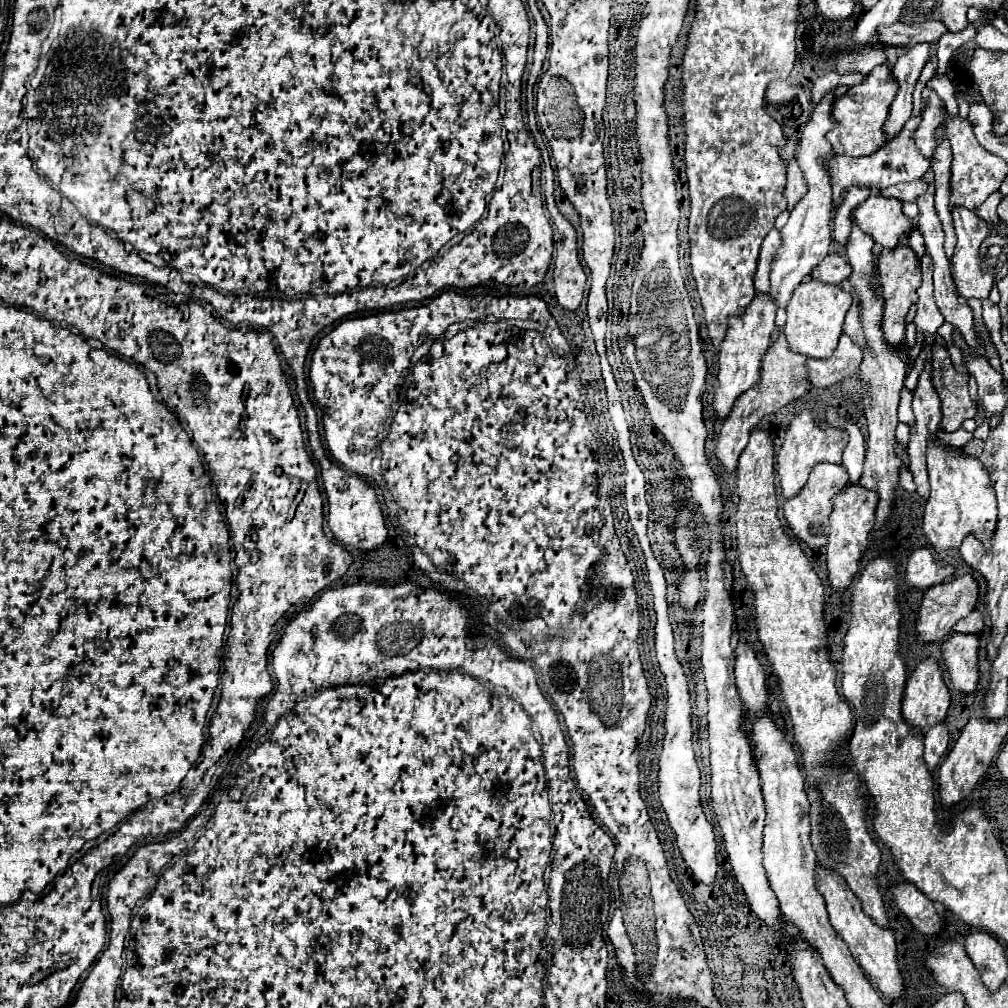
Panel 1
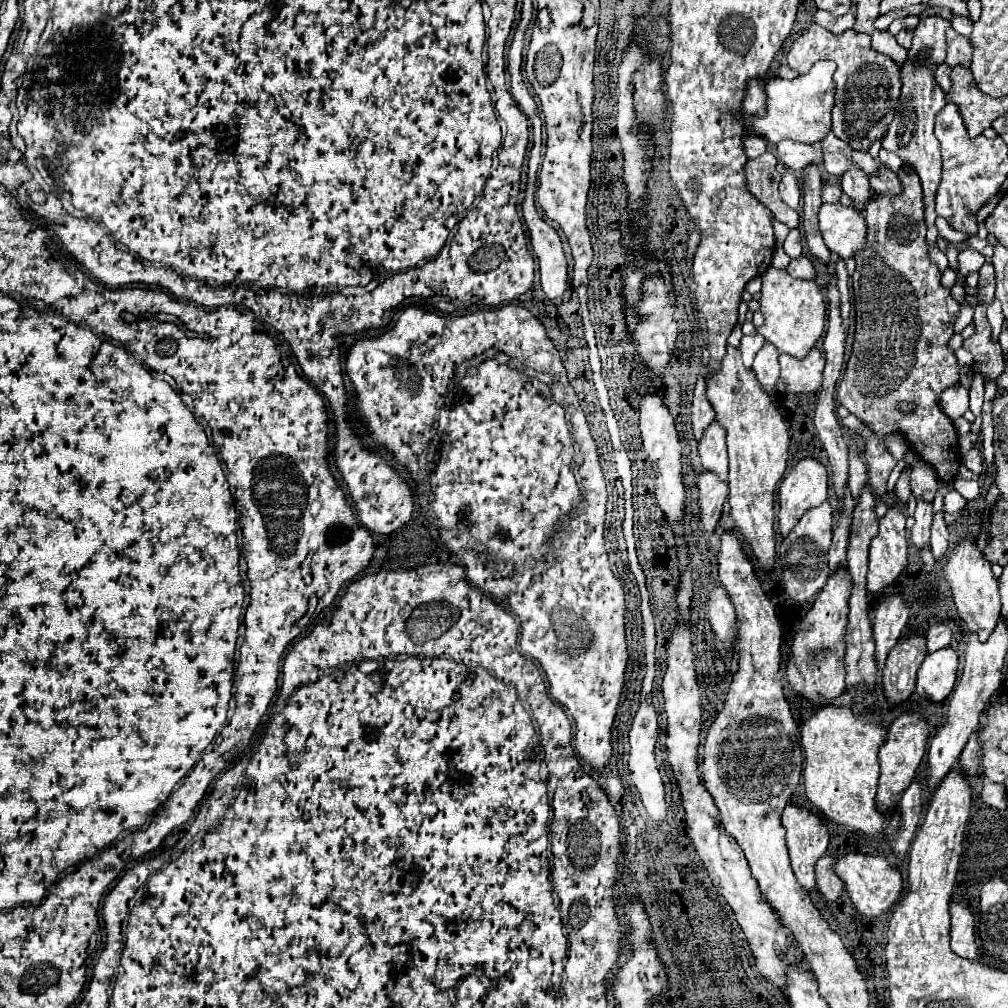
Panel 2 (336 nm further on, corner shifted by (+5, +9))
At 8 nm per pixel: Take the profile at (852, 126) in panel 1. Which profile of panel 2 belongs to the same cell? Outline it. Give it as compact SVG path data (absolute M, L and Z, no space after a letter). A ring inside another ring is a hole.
M819 61L815 63L805 75L797 75L791 81L785 79L769 79L765 83L765 95L767 95L767 105L765 105L765 115L753 115L751 127L757 135L765 137L769 143L779 143L783 139L793 139L799 143L819 143L829 131L831 131L831 107L833 107L833 93L835 93L835 83L833 83L833 67L829 61Z

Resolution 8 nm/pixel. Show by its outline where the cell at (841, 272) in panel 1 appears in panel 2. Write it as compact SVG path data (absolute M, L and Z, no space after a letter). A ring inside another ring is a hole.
M807 257L791 259L787 265L787 273L795 279L815 279L815 267Z

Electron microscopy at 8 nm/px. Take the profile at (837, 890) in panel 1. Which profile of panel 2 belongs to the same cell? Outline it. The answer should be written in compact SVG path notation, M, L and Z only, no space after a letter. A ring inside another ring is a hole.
M789 803L781 813L781 823L787 829L787 849L797 881L807 889L815 889L815 863L825 855L829 833L823 821L809 809Z

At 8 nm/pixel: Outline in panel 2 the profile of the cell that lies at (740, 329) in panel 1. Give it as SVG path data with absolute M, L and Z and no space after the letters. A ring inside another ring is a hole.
M711 423L711 427L703 433L699 443L699 457L703 471L715 473L721 481L727 483L727 445L725 445L725 431L719 423Z

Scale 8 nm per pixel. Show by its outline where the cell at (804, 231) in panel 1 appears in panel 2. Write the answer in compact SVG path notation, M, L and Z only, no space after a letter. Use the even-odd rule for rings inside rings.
M765 343L765 347L757 353L755 361L753 361L753 371L757 373L759 383L763 385L765 393L773 393L777 379L779 379L779 351L775 351L775 347L771 347L769 343Z

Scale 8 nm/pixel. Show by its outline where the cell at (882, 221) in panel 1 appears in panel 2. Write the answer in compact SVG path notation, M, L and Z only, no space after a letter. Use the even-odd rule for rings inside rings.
M823 203L819 207L819 229L827 249L839 259L853 257L855 251L867 243L863 215L841 203Z

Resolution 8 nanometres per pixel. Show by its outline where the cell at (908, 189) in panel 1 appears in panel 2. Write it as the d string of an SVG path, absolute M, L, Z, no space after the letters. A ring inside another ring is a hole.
M825 185L823 187L823 193L821 193L821 199L823 203L837 203L839 197L841 197L841 187L839 185Z

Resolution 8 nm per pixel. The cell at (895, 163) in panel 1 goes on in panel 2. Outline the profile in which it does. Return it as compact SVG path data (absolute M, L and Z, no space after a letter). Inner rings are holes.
M781 141L775 147L775 155L787 169L793 169L793 171L801 171L803 167L807 167L807 163L815 163L819 167L823 165L823 153L819 145Z

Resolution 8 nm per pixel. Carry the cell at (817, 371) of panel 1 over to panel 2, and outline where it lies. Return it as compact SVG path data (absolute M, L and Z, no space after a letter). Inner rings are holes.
M811 349L803 359L791 357L787 353L779 355L781 379L791 393L811 393L823 383L823 355L819 349Z

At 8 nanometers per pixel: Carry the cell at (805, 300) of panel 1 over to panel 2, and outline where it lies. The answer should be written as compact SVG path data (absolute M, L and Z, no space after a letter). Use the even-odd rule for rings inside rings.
M769 267L763 275L759 309L765 317L765 323L757 327L757 333L763 335L771 345L775 345L781 353L803 357L807 351L815 347L815 343L823 335L825 327L825 301L821 289L815 281L799 281L793 279L787 271Z

